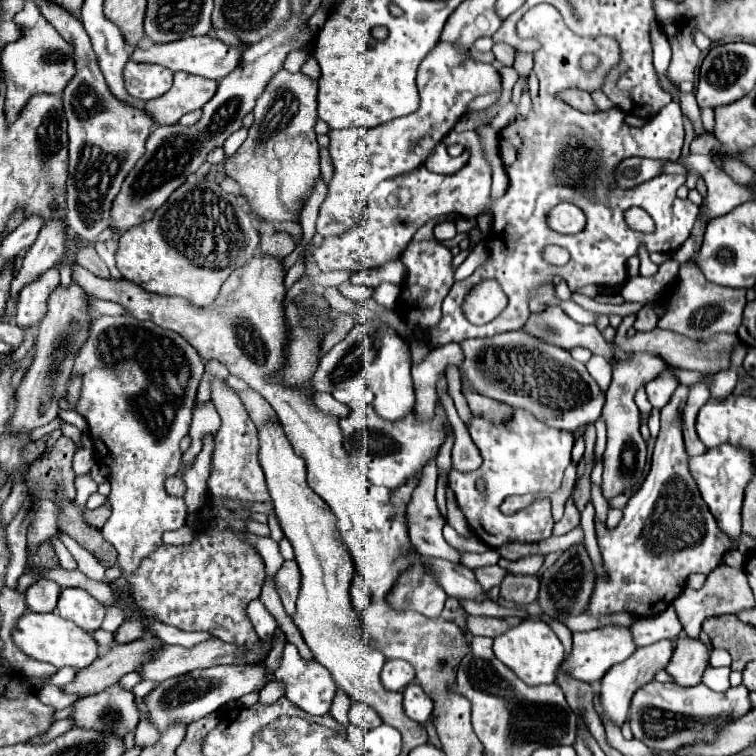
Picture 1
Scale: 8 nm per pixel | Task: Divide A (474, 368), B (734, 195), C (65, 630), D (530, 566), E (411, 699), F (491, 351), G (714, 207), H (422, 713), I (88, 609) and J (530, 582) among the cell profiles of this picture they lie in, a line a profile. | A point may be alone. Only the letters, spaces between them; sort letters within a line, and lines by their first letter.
A F
B G
C
D
E H
I
J

